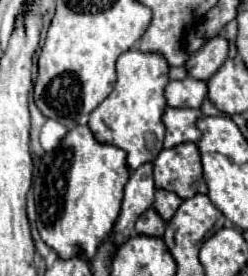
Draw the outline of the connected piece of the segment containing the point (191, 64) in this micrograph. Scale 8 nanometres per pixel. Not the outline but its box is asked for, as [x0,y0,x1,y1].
[188,37,228,81]

